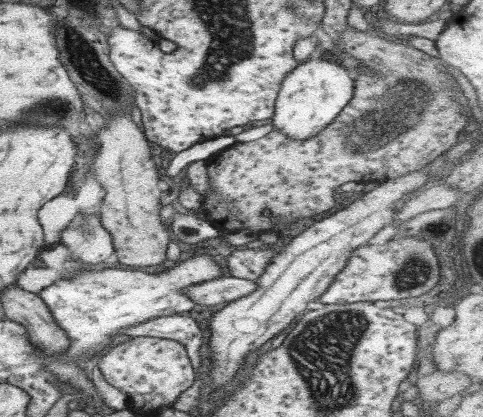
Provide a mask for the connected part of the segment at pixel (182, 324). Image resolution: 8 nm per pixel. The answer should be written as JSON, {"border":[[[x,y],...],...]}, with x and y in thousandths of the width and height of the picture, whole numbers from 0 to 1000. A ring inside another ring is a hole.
{"border":[[[387,753],[323,758],[292,777],[265,782],[248,791],[246,801],[263,806],[321,806],[329,811],[354,808],[383,835],[398,885],[412,880],[410,835],[422,818],[418,791]]]}

